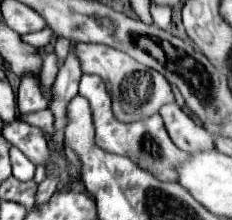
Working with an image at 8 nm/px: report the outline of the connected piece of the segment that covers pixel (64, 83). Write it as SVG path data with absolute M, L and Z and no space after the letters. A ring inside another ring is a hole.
M70 41L70 49L68 49L68 57L64 59L60 71L58 71L58 77L56 77L56 93L54 93L54 103L50 103L50 109L56 117L56 141L58 145L62 145L62 133L60 133L60 127L64 123L64 103L70 101L76 93L78 93L78 81L82 77L82 71L80 71L80 63L76 59L76 43Z

